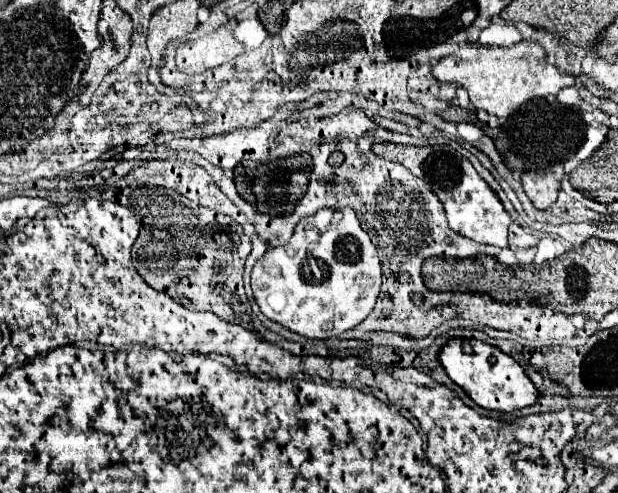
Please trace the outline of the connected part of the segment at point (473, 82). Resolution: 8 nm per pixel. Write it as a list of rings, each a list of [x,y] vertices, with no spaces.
[[[520,41],[512,47],[490,47],[480,43],[466,43],[458,55],[442,57],[434,69],[438,81],[462,85],[476,109],[484,109],[496,117],[508,117],[522,103],[530,99],[552,101],[562,87],[574,85],[574,75],[560,71],[546,55],[544,47],[534,41]]]

